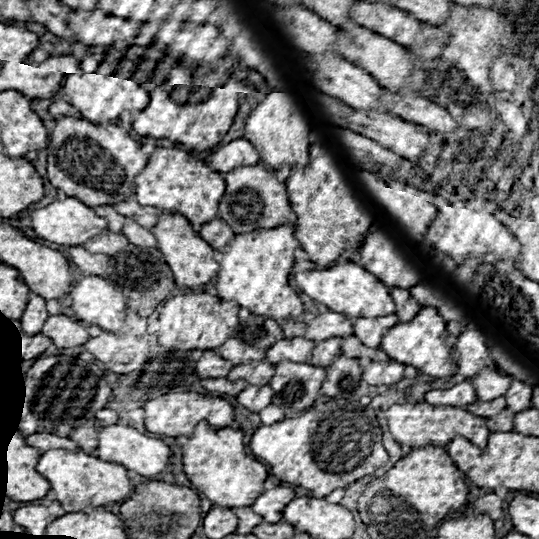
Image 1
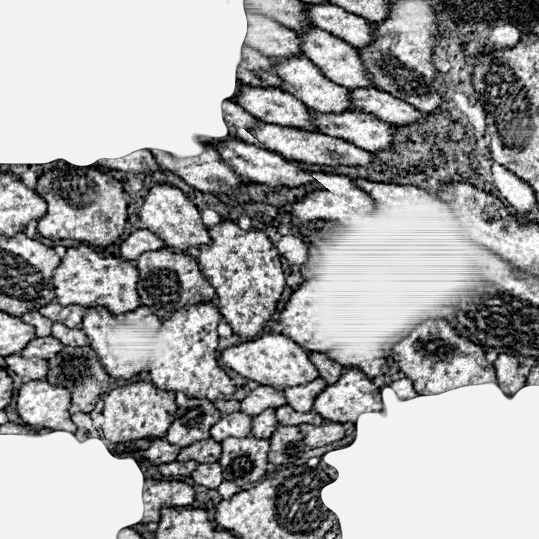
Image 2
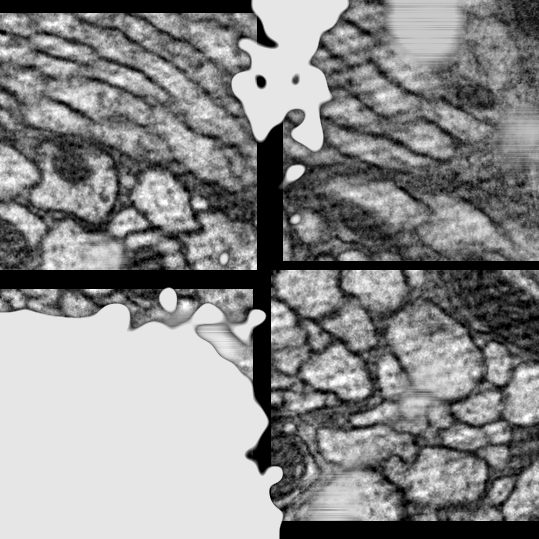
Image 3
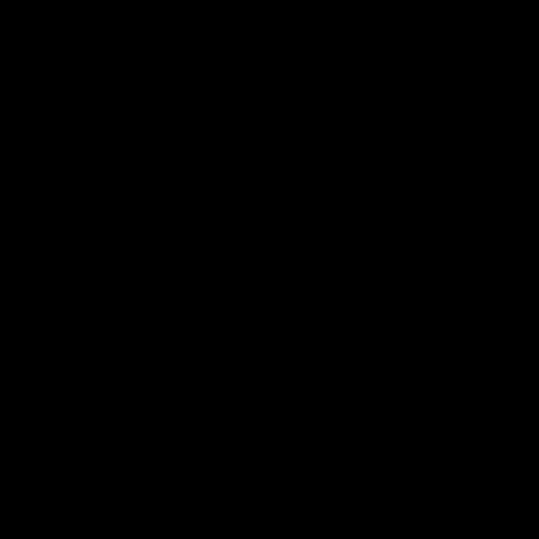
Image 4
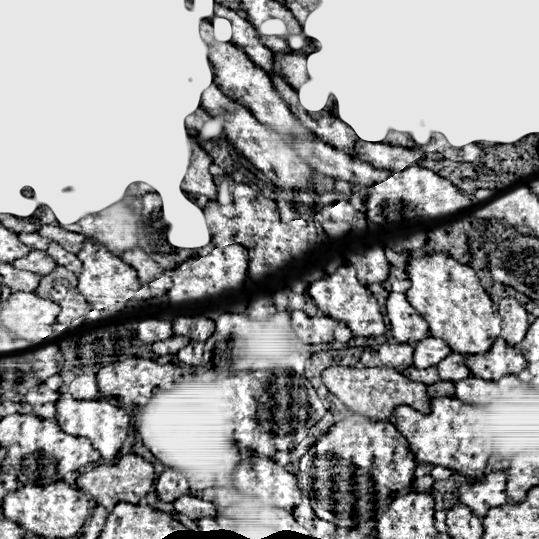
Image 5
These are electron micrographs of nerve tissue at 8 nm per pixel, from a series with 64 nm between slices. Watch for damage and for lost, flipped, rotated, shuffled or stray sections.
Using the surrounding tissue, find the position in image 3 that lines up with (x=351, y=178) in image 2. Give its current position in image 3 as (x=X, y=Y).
(x=397, y=179)

